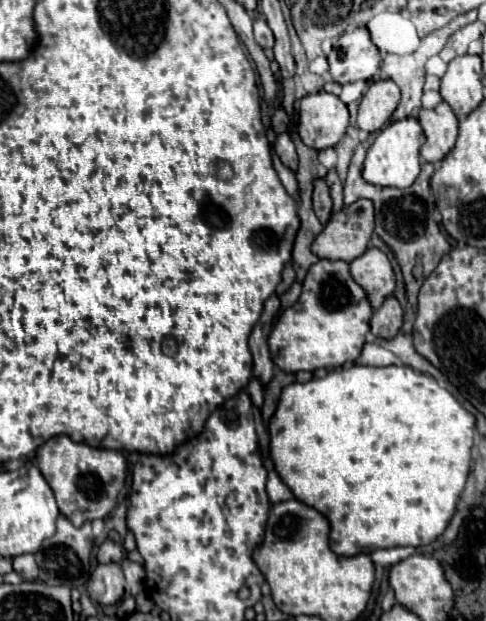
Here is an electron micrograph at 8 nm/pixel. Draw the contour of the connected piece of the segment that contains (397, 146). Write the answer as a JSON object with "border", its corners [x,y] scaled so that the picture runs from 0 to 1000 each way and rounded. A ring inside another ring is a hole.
{"border":[[[829,190],[792,203],[755,245],[755,254],[747,264],[747,287],[772,300],[842,303],[858,290],[866,274],[866,264],[862,264],[866,219],[870,219],[870,206],[858,190]]]}

